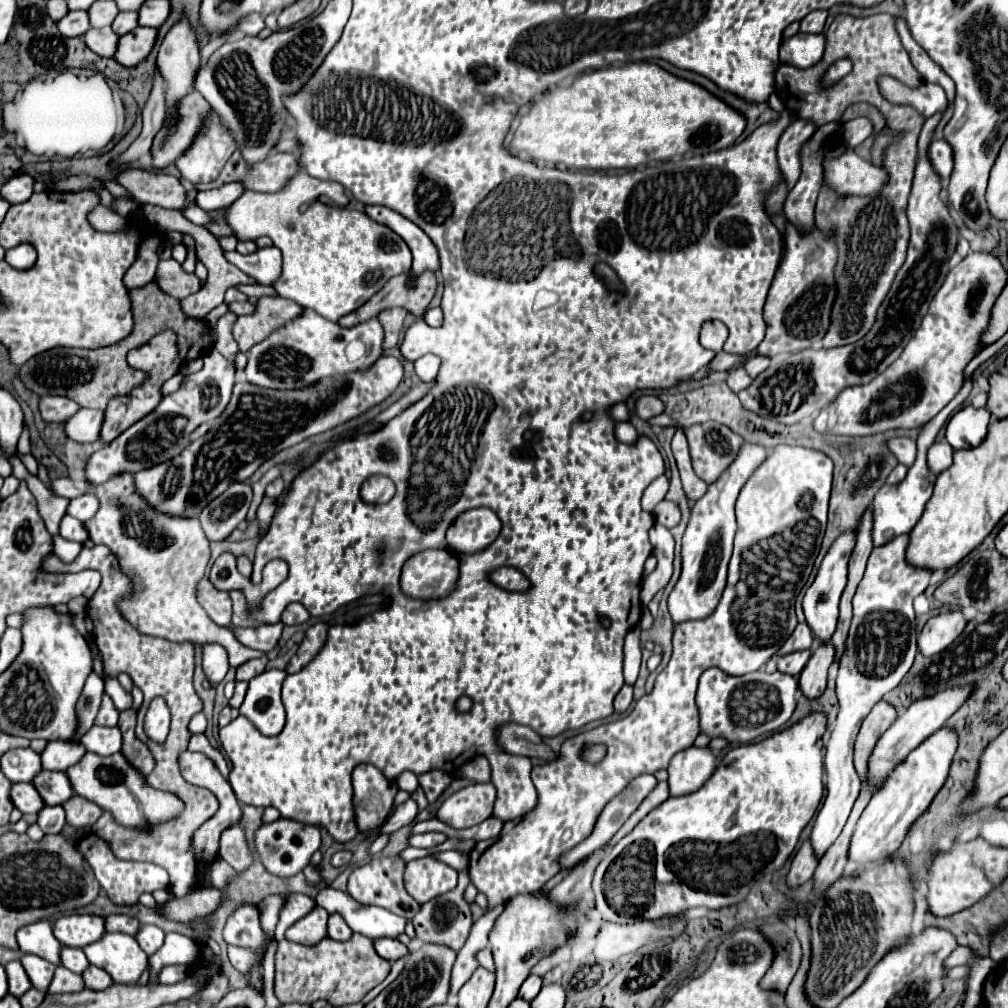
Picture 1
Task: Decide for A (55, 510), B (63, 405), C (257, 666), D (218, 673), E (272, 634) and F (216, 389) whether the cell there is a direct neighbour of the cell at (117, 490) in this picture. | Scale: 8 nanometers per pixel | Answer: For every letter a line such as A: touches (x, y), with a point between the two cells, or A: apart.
A: apart
B: apart
C: touches (249, 660)
D: touches (222, 647)
E: touches (243, 643)
F: touches (113, 476)

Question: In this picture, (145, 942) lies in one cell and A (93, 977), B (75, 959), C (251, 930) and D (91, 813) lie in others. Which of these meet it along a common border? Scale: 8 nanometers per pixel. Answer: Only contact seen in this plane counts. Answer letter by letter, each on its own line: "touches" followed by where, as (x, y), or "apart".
A: apart
B: apart
C: apart
D: apart

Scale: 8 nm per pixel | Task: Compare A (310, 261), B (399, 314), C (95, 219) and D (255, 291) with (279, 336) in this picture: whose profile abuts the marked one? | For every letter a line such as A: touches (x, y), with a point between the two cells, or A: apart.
A: touches (320, 315)
B: touches (383, 332)
C: apart
D: apart

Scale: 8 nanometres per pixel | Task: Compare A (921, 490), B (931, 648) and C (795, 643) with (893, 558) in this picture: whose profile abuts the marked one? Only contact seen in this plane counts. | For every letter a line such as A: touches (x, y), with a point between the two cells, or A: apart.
A: touches (891, 539)
B: touches (917, 641)
C: apart

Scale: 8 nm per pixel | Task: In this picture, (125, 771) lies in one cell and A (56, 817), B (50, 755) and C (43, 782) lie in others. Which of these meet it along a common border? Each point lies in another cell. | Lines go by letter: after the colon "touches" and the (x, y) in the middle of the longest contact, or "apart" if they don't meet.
A: apart
B: touches (76, 762)
C: touches (70, 782)

